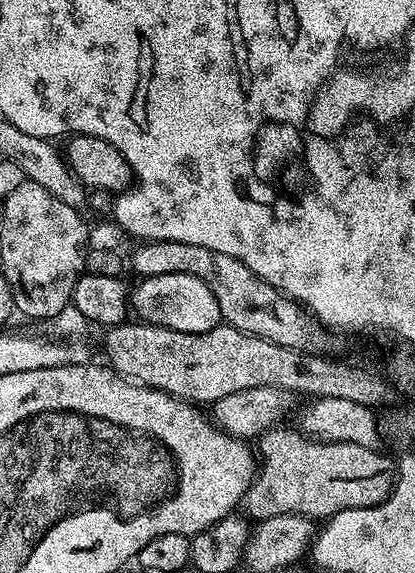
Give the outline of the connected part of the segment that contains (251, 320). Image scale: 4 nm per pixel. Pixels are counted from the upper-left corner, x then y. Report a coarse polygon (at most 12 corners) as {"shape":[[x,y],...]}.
{"shape":[[145,242],[139,278],[191,274],[222,323],[302,349],[312,317],[298,300],[229,254]]}

